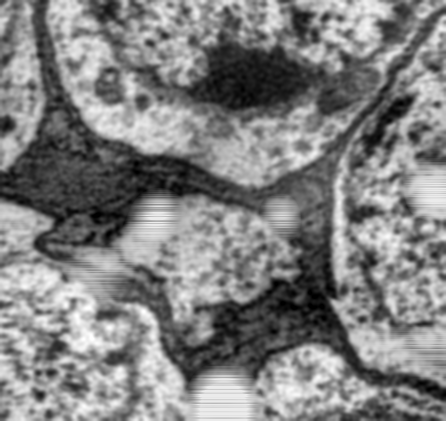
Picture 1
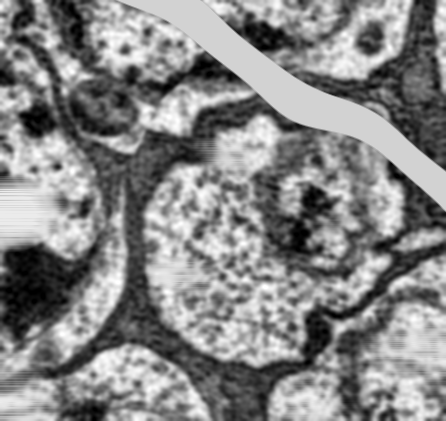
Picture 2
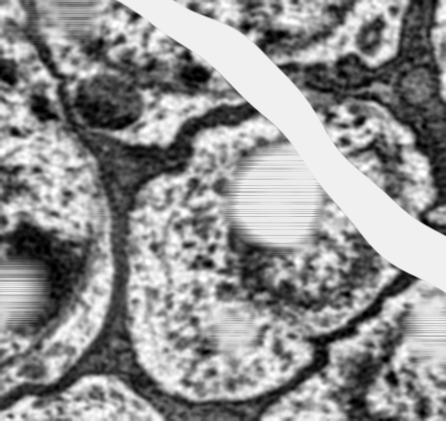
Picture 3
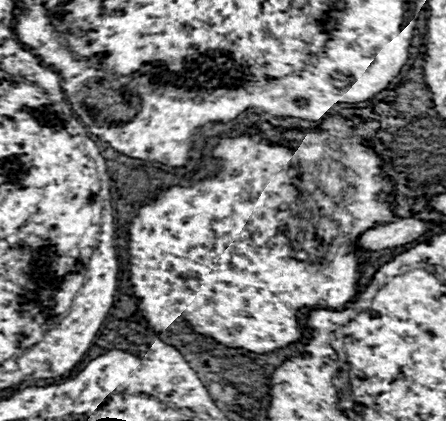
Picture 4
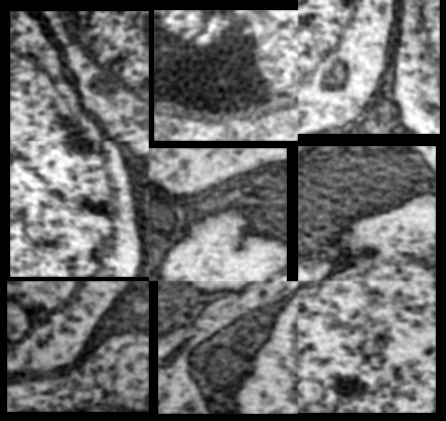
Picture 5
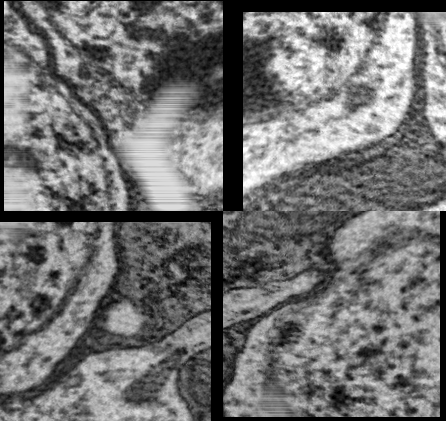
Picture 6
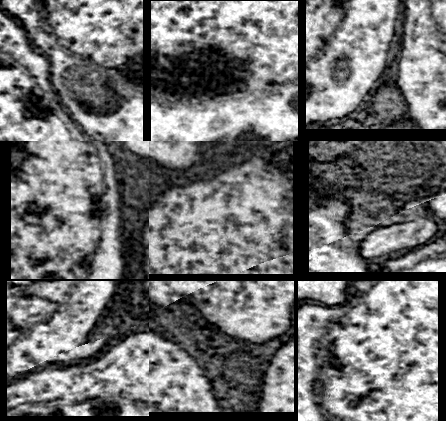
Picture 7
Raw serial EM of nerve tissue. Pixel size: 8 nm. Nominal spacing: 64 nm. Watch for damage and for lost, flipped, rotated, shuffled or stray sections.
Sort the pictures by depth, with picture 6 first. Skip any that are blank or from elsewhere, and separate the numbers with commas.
6, 5, 1, 7, 4, 2, 3

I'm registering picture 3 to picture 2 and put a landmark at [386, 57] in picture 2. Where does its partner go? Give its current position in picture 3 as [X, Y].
[381, 64]

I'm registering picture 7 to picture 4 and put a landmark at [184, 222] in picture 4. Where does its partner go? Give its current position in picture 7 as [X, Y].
[180, 212]

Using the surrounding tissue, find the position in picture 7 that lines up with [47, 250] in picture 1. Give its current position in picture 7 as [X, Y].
[421, 236]

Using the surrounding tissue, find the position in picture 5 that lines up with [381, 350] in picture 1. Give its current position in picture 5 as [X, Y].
[59, 340]

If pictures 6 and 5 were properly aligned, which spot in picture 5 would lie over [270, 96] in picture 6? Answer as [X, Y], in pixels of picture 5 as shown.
[257, 97]

